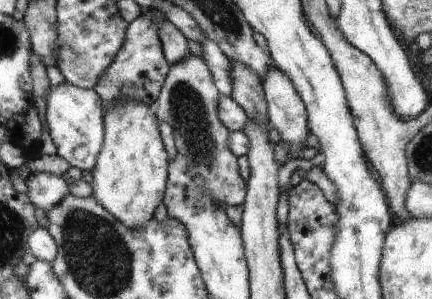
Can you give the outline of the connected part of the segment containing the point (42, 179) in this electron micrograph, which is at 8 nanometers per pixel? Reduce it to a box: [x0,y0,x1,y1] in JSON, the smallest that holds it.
[26,172,69,213]

